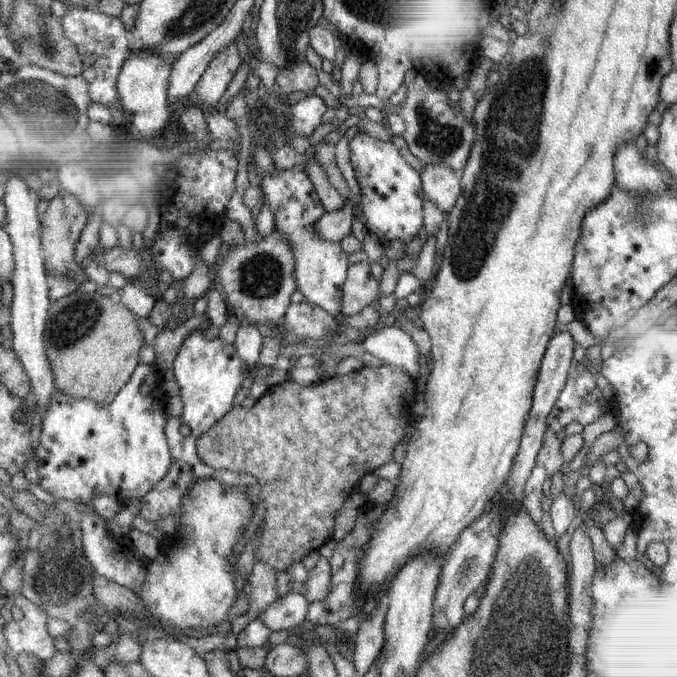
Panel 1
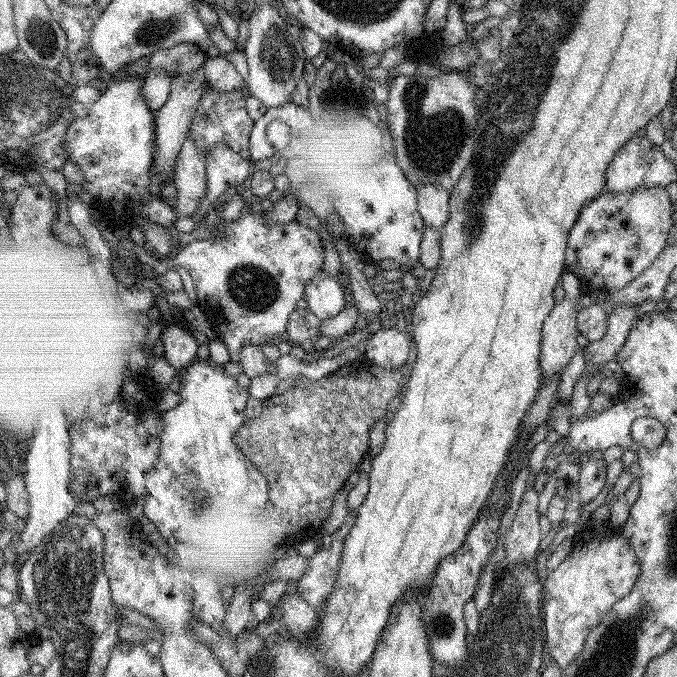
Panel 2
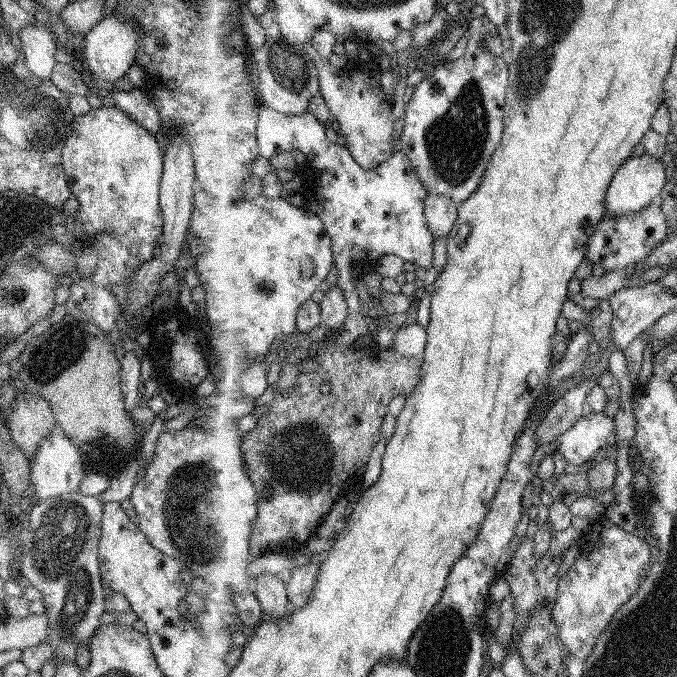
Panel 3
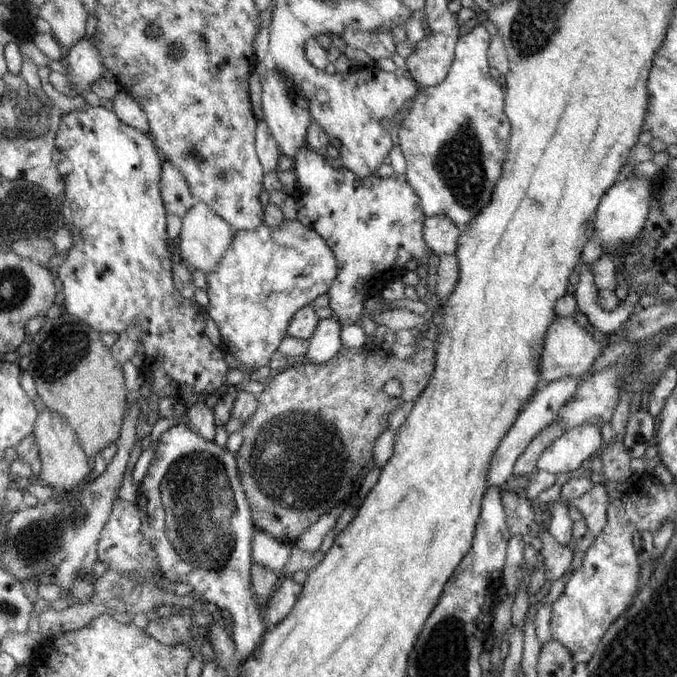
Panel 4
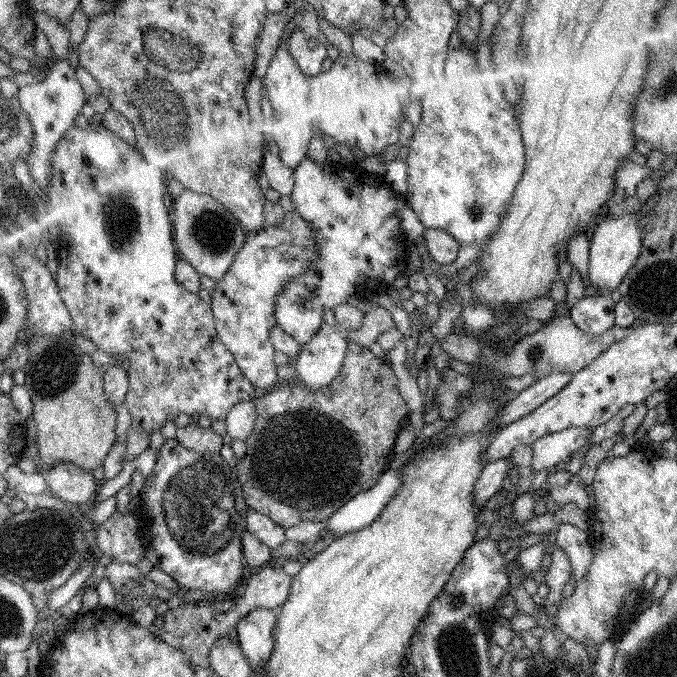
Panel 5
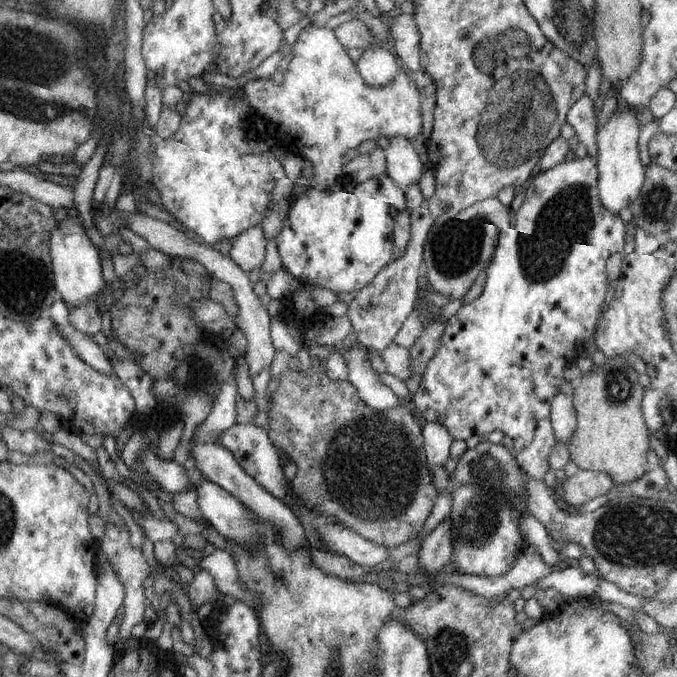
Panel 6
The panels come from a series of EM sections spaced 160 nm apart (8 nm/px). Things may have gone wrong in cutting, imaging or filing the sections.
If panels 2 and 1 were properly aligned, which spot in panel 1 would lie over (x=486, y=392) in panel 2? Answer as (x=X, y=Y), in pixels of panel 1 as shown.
(x=494, y=398)

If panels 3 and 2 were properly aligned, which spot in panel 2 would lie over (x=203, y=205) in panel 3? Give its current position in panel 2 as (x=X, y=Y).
(x=192, y=196)

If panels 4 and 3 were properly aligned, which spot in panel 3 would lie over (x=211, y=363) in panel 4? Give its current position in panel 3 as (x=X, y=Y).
(x=213, y=366)

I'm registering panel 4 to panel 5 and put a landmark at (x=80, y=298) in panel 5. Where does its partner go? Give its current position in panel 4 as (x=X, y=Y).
(x=82, y=294)

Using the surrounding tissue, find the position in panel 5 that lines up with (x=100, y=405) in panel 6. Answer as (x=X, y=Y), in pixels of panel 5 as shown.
(x=575, y=402)

